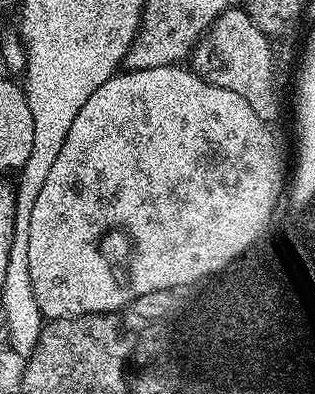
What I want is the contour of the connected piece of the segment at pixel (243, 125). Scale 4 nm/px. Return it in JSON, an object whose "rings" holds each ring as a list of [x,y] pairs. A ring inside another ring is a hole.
{"rings":[[[184,66],[117,74],[98,86],[98,90],[86,98],[86,106],[78,110],[78,118],[74,118],[70,134],[66,134],[62,151],[58,153],[58,159],[50,169],[50,175],[46,177],[42,191],[34,201],[34,211],[30,214],[30,286],[34,286],[34,298],[38,298],[40,313],[48,320],[99,312],[119,313],[120,308],[127,309],[133,300],[142,298],[142,294],[150,294],[150,290],[176,290],[179,284],[190,286],[196,282],[196,276],[219,268],[240,249],[247,251],[270,222],[271,212],[286,185],[284,156],[280,153],[275,134],[268,128],[271,128],[269,121],[258,118],[254,109],[239,94],[234,94],[234,90],[222,90],[222,86],[207,84]],[[132,107],[140,112],[148,112],[148,120],[128,120],[132,116]],[[88,162],[90,174],[84,174],[84,166],[88,166]]]}

